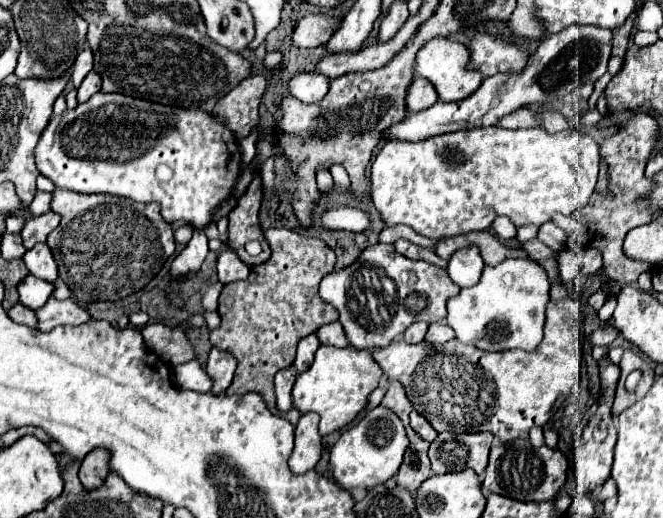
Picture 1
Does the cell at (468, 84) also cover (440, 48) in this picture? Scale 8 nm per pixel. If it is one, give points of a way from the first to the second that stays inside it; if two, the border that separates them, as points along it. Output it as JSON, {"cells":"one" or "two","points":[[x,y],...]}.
{"cells":"one","points":[[462,80]]}

